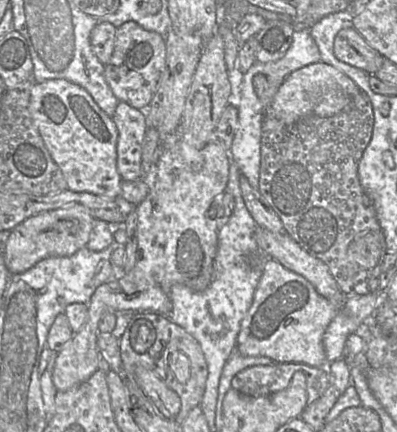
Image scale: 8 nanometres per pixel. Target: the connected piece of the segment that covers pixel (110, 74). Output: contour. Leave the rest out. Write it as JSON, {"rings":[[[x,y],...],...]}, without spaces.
{"rings":[[[128,21],[116,29],[113,53],[105,65],[104,76],[119,101],[141,109],[150,104],[163,73],[165,61],[165,38],[157,32],[145,30],[134,21]]]}

